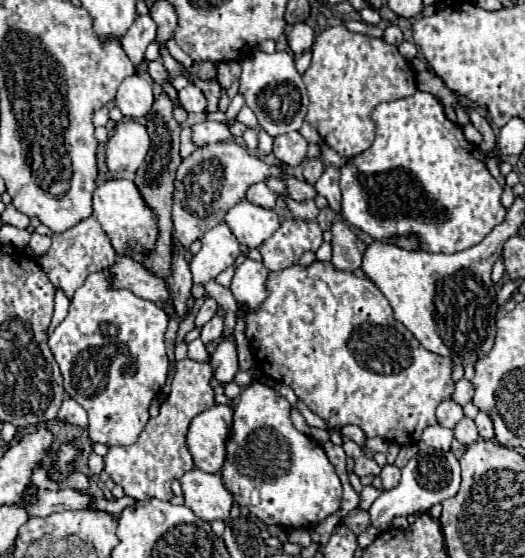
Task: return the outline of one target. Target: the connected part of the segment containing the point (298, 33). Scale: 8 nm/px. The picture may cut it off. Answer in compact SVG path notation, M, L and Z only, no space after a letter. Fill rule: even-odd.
M305 22L293 24L291 30L287 32L287 42L289 42L289 48L293 50L295 56L301 56L303 52L311 50L313 40L315 40L315 32L313 32L313 28L311 28L309 24L305 24Z

